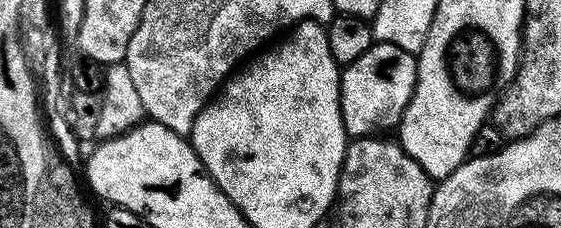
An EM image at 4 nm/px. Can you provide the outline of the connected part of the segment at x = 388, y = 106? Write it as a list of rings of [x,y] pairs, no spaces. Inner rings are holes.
[[[375,41],[372,42],[368,51],[361,53],[361,57],[357,57],[357,61],[348,63],[342,68],[339,80],[339,108],[348,136],[375,135],[386,132],[383,131],[386,127],[394,128],[398,124],[399,120],[403,118],[415,88],[416,62],[416,56],[412,52],[401,49],[392,43]]]

